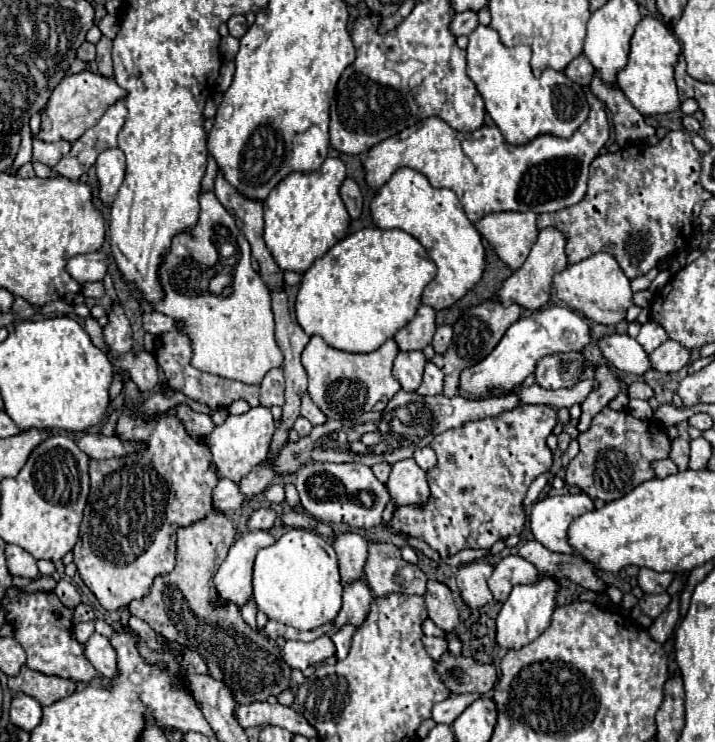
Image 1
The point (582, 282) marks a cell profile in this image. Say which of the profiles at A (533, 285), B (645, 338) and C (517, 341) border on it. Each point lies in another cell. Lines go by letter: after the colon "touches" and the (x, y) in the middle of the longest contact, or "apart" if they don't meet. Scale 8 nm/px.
A: touches (554, 274)
B: apart
C: touches (573, 309)

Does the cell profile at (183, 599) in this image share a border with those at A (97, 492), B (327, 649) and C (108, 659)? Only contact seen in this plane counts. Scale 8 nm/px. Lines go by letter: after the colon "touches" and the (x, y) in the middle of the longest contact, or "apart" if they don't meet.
A: touches (175, 556)
B: touches (284, 660)
C: apart

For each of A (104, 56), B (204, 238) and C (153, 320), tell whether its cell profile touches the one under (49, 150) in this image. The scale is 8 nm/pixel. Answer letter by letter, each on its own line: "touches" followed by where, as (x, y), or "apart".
A: apart
B: apart
C: apart

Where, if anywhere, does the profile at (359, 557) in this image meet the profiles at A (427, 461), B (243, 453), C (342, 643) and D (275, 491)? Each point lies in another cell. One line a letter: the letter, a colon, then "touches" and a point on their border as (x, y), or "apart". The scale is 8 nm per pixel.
A: apart
B: apart
C: apart
D: apart

